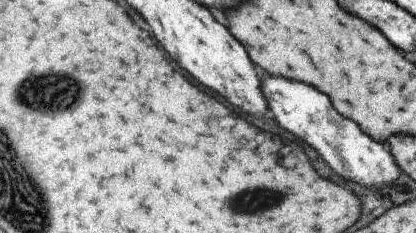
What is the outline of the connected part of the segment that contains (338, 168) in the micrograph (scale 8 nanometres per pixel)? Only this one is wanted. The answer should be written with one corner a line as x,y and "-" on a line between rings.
270,76
262,80
262,90
264,98
268,98
268,108
274,116
274,122
282,130
288,130
294,138
306,142
334,174
366,188
390,186
400,176
400,167
393,160
388,148
360,132
360,128
352,120
342,118
332,108
328,98
312,86

